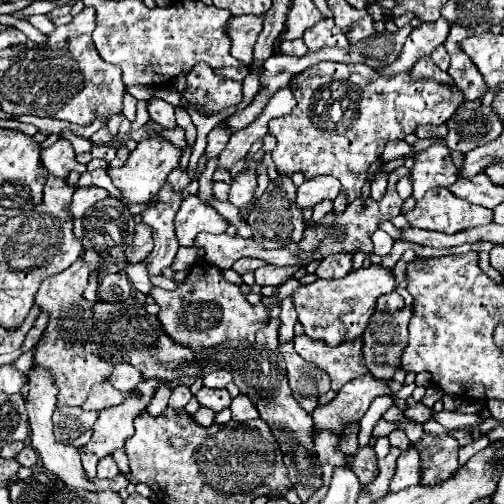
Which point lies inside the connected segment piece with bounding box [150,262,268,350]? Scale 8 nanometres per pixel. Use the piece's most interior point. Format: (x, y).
(205, 310)

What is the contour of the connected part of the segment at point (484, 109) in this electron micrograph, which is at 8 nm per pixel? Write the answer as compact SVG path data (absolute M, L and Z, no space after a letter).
M480 106L478 110L458 110L448 120L448 128L446 146L464 154L496 140L502 132L502 120L490 106Z

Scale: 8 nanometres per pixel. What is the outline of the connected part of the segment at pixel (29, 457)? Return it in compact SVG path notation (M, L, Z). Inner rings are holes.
M26 444L26 446L18 452L16 460L18 460L22 466L34 466L34 464L38 462L38 454L36 454L36 452Z

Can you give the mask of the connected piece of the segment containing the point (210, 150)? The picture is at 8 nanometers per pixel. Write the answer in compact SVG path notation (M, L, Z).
M216 126L216 128L208 134L208 146L206 146L204 156L206 156L208 160L210 160L210 158L218 158L218 156L220 156L220 152L226 148L228 140L230 140L228 130L224 130L224 128Z

